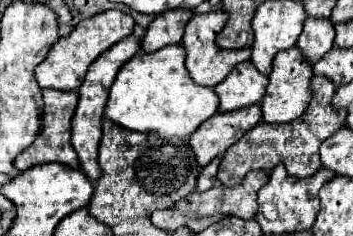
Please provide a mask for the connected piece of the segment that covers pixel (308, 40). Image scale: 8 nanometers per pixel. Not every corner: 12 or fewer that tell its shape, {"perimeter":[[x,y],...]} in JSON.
{"perimeter":[[306,19],[296,41],[314,65],[332,49],[334,25],[328,19]]}

